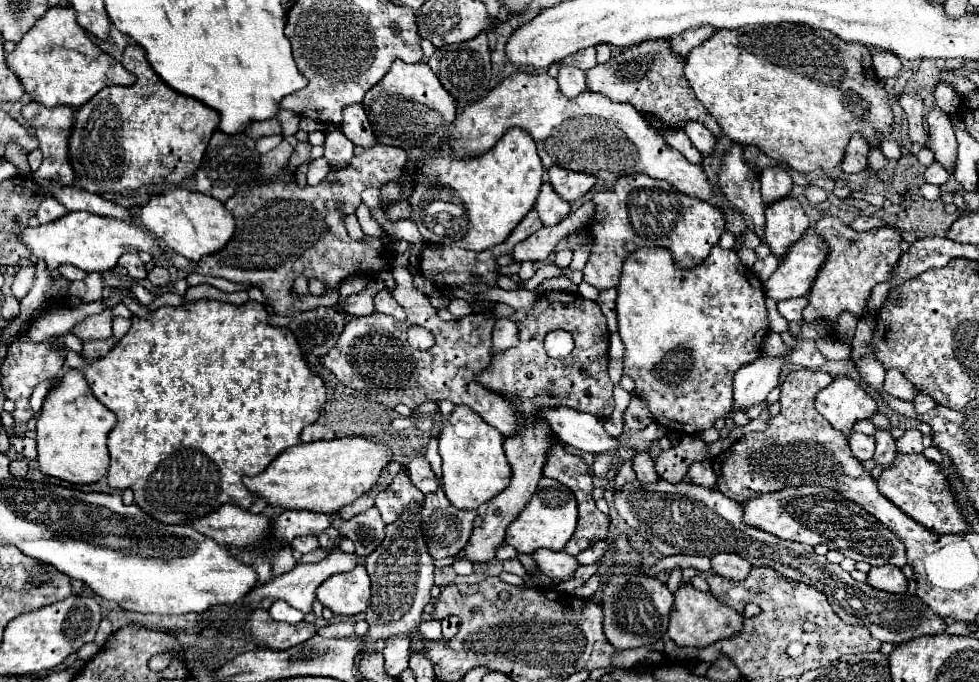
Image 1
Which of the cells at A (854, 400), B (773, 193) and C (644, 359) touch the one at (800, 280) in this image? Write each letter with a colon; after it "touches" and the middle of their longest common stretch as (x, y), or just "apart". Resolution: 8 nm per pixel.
A: apart
B: apart
C: touches (763, 289)

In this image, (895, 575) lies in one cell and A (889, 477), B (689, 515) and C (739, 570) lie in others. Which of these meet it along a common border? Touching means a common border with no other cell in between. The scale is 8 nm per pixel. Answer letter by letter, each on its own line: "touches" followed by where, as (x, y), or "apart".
A: apart
B: touches (883, 590)
C: apart

